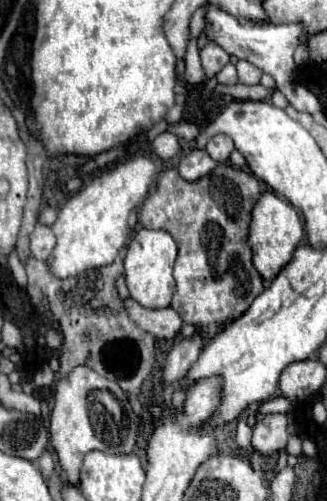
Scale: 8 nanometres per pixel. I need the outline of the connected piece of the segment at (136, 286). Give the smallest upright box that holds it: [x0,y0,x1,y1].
[125,229,177,309]

